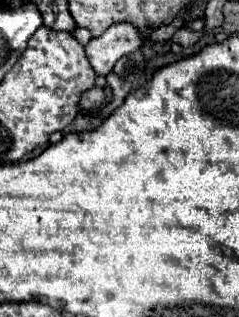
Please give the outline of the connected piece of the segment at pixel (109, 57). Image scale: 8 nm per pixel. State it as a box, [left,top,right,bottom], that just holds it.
[86,24,142,76]

